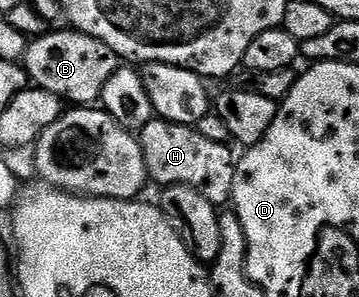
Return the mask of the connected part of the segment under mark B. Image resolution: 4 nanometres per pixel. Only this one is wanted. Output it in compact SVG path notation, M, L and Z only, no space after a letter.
M74 30L34 37L28 43L21 63L34 87L59 97L71 106L94 105L103 95L105 82L109 82L111 75L121 66L119 55L109 50L105 42Z

